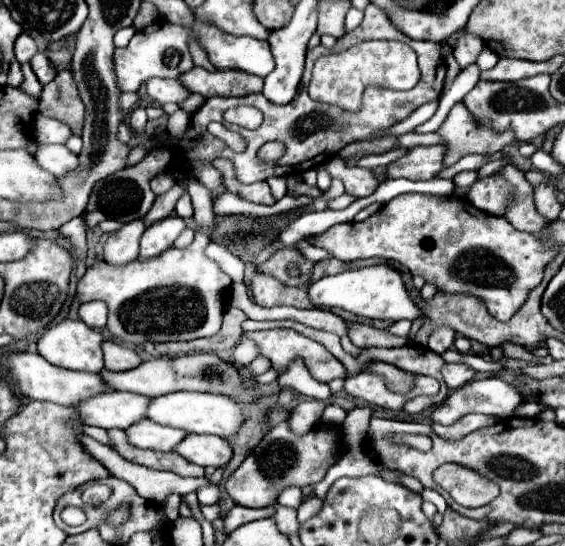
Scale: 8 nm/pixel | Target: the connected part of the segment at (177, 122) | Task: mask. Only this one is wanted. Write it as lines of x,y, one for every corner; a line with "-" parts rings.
174,112
168,120
168,134
172,134
174,138
180,138
184,134
184,130
188,128
188,122
190,122
190,116
186,112

